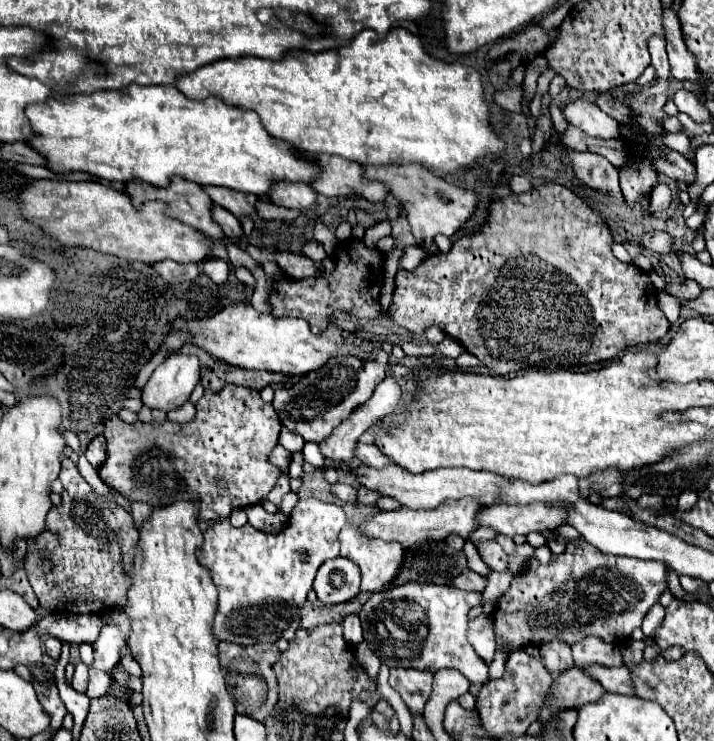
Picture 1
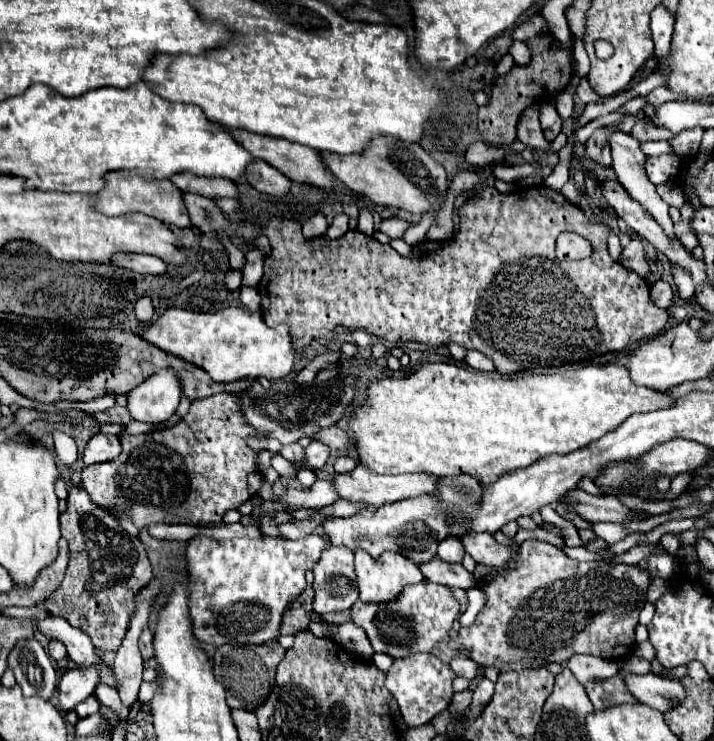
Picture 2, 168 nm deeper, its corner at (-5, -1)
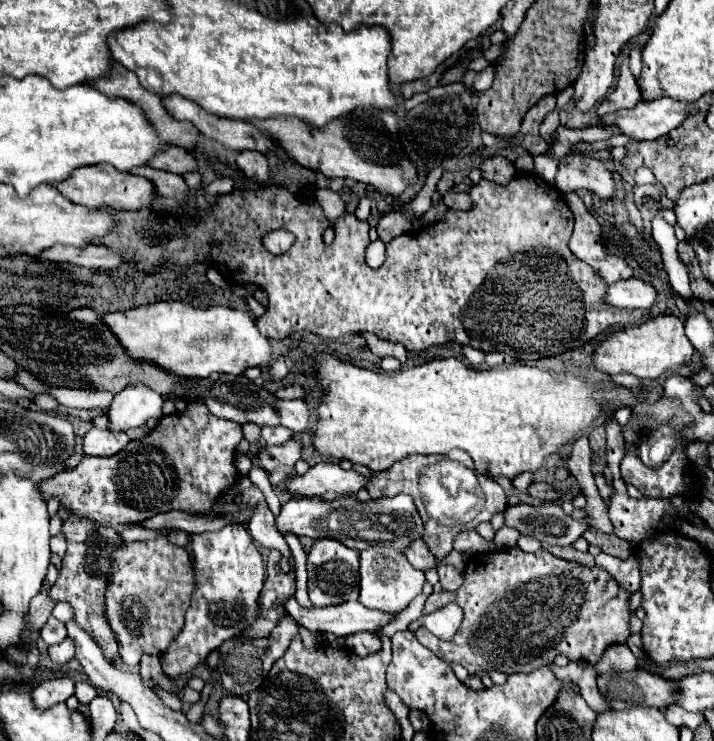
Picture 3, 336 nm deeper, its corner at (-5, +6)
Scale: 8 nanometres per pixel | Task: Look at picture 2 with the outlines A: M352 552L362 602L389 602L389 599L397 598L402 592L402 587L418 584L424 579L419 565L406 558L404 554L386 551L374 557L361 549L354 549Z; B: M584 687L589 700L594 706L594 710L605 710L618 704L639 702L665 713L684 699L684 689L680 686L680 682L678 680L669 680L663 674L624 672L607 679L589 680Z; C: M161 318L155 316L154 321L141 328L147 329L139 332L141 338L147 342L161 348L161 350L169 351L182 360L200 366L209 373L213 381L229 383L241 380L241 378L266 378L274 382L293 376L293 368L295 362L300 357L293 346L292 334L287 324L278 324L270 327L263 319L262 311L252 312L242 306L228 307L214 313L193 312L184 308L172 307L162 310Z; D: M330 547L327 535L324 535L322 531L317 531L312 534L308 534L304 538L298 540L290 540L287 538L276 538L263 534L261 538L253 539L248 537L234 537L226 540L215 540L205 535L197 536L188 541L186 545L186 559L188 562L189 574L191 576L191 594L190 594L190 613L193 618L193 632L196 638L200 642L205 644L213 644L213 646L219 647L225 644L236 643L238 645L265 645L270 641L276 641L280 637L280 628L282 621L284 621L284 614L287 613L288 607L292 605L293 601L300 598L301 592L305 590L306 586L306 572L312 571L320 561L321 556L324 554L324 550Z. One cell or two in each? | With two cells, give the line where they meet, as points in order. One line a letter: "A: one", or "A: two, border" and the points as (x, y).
A: one
B: two, border (621, 674), (625, 688), (638, 701)
C: one
D: one

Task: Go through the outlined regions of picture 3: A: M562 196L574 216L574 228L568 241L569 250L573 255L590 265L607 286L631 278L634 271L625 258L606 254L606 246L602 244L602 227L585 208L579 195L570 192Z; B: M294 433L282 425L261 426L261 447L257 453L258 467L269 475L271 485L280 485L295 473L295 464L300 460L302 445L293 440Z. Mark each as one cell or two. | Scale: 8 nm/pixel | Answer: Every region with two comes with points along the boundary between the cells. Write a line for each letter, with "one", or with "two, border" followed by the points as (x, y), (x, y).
A: one
B: two, border (292, 439), (281, 444), (261, 445)

